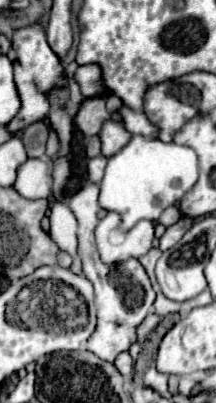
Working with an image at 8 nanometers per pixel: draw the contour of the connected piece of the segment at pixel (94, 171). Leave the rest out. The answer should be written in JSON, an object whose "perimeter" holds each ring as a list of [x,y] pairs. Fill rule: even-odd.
{"perimeter":[[[96,156],[96,158],[92,158],[92,160],[88,162],[88,178],[90,178],[90,182],[98,184],[98,182],[102,180],[106,162],[108,162],[108,158],[104,158],[104,156]]]}

